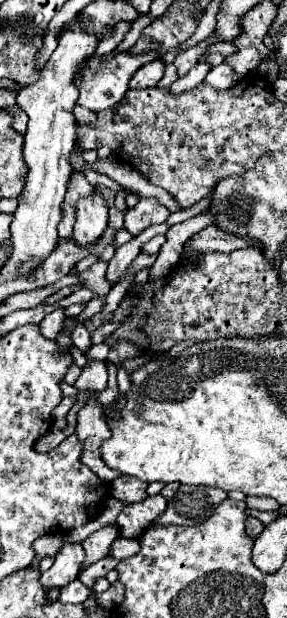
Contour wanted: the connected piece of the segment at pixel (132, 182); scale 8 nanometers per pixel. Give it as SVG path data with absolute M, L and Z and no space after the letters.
M96 162L90 164L94 170L98 170L100 174L106 174L108 178L116 180L122 188L128 188L132 192L136 192L138 196L144 198L156 198L160 204L164 204L168 208L168 212L178 212L182 210L180 204L172 198L172 194L164 192L160 186L150 184L144 176L140 176L140 172L136 172L136 168L132 168L132 164L122 164L122 162Z

